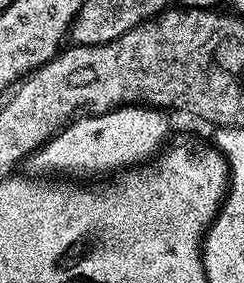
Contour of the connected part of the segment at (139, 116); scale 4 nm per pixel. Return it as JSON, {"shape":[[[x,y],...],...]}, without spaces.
{"shape":[[[128,104],[119,106],[116,110],[106,110],[103,114],[87,112],[76,116],[63,129],[58,130],[40,150],[34,150],[27,157],[26,173],[31,176],[66,176],[71,180],[99,180],[104,176],[114,176],[124,170],[142,166],[156,157],[168,141],[167,133],[171,126],[163,114],[166,113],[162,109],[153,106]]]}

